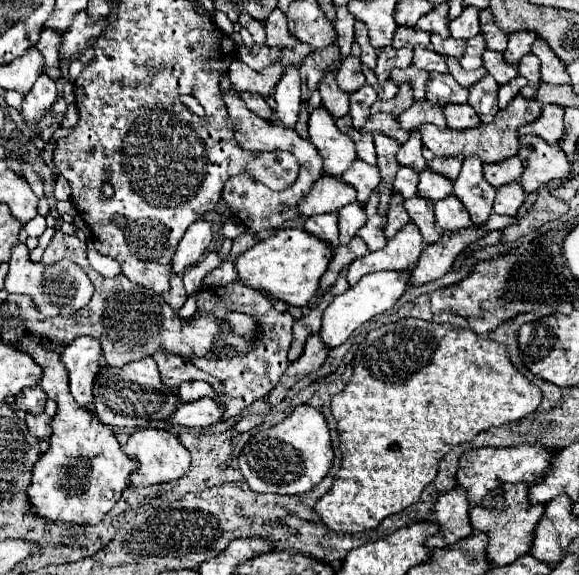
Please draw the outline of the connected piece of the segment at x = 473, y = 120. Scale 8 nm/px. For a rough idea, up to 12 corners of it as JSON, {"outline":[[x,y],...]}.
{"outline":[[471,105],[443,107],[447,127],[461,131],[481,121]]}

